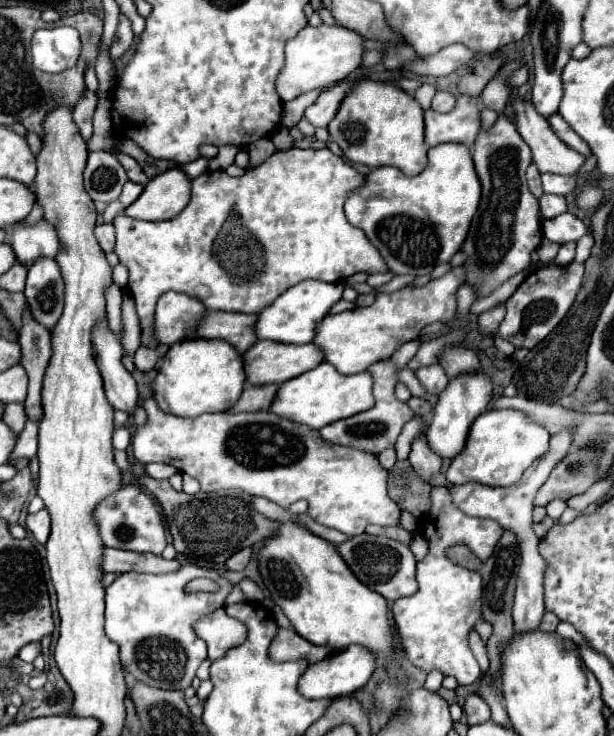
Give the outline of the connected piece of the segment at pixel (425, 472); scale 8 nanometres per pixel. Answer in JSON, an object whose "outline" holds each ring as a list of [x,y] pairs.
{"outline":[[[420,434],[412,440],[412,450],[408,456],[408,462],[412,464],[412,468],[416,470],[418,476],[422,476],[422,480],[428,482],[428,478],[440,470],[442,460],[440,456],[430,448],[426,434]]]}

